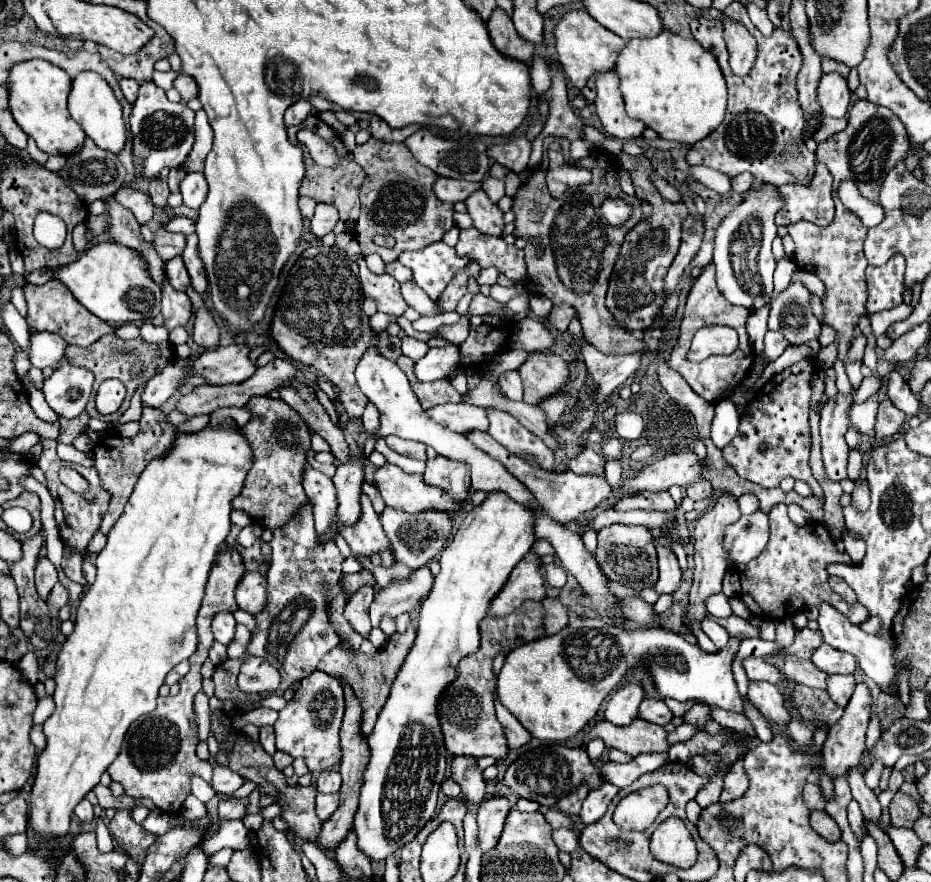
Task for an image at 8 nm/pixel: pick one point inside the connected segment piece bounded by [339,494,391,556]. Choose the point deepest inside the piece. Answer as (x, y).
(366, 536)

